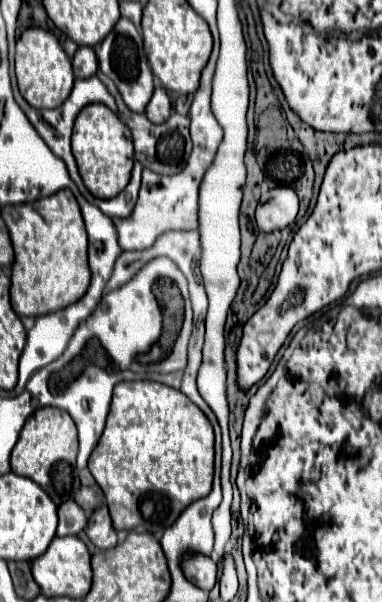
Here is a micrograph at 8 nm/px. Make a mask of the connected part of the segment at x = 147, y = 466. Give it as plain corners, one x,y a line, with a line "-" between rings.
121,382
113,392
113,408
101,444
89,458
89,470
101,486
115,530
145,530
161,538
177,516
195,500
205,498
213,484
213,426
207,416
179,390
161,382

